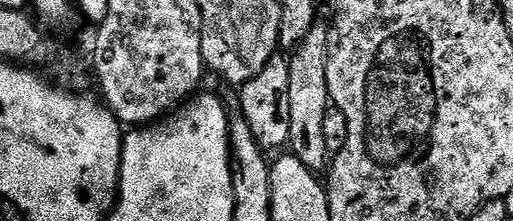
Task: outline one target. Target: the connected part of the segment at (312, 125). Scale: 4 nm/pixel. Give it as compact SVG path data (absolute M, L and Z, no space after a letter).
M317 19L299 45L287 58L290 71L290 135L288 147L291 154L302 160L312 172L321 172L328 163L330 154L323 138L323 120L330 108L329 91L326 87L326 63L328 62L329 22Z

